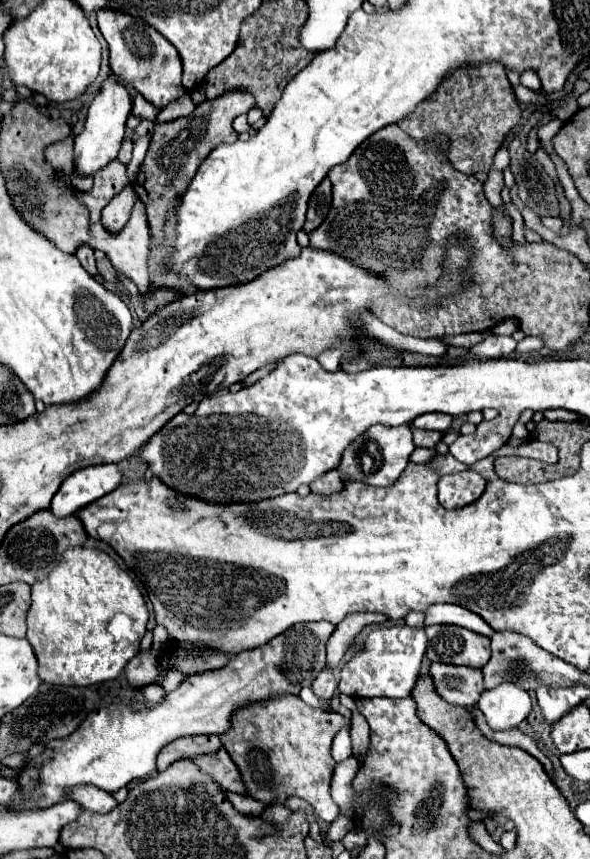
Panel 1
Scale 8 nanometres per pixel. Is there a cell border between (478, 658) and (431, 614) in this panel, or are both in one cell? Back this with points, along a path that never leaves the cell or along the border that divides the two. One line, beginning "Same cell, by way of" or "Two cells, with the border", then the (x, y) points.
Two cells, with the border (425, 628), (430, 625), (440, 624), (458, 625), (490, 638)

